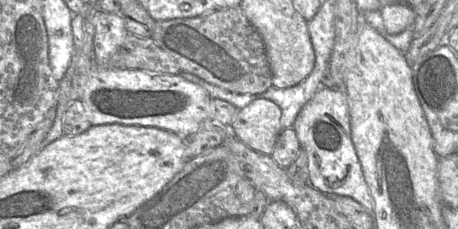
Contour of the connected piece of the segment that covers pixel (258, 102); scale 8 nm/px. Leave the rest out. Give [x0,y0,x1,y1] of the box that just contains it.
[228,99,282,154]

